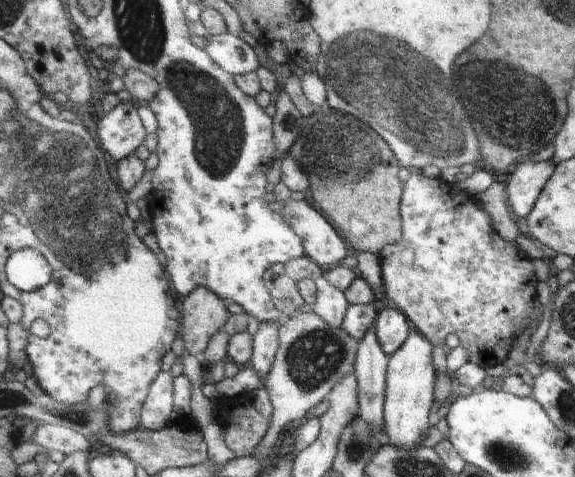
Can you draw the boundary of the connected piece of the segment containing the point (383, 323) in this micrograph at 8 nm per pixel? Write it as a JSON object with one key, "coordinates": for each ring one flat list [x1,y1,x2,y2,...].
{"coordinates":[[384,308,375,318,374,325,381,349,388,357,404,344,409,330,412,328,407,318,394,308]]}

